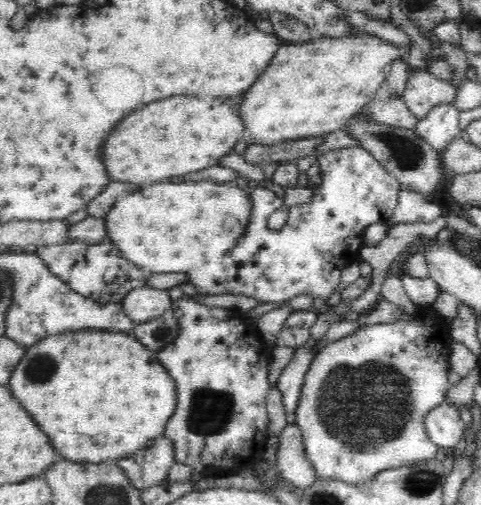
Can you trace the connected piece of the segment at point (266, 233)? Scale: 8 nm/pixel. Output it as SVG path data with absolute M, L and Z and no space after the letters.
M349 146L325 150L325 152L317 156L317 161L320 164L320 171L322 174L321 184L315 186L315 188L311 188L312 198L309 202L295 204L290 208L287 223L283 228L281 228L281 230L269 229L269 227L267 227L267 219L271 214L273 214L273 212L279 210L279 208L283 206L283 199L279 198L279 196L276 196L275 192L266 189L265 187L257 186L253 190L247 189L250 196L249 201L251 201L249 224L247 224L247 228L243 228L245 232L241 234L241 238L237 240L237 244L235 244L231 250L225 252L223 256L223 260L228 262L227 266L229 266L229 262L233 262L231 266L233 266L235 270L241 270L241 272L219 272L219 270L213 270L213 264L203 264L203 266L199 268L199 274L197 274L199 278L195 278L195 280L207 280L207 282L193 282L196 290L203 292L203 294L244 294L245 296L255 298L258 301L258 304L275 304L277 307L286 305L292 298L299 295L312 296L314 299L323 298L327 301L332 294L339 292L341 271L349 264L351 265L353 262L359 260L358 253L363 247L364 232L366 231L366 228L375 223L391 223L391 218L394 210L396 209L400 194L400 182L396 177L389 173L387 169L383 168L383 165L363 147Z

